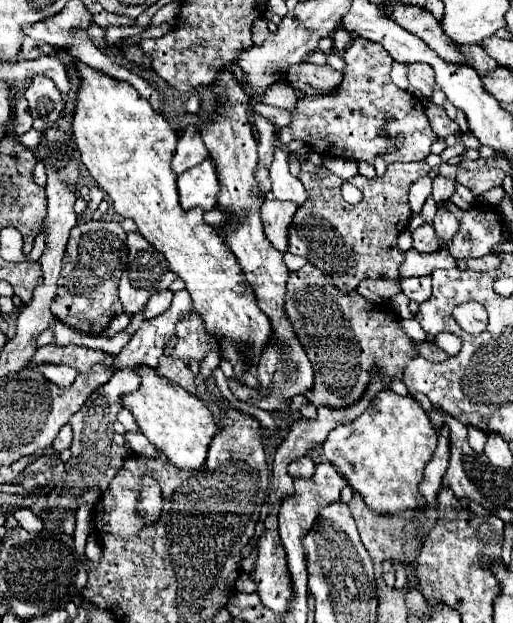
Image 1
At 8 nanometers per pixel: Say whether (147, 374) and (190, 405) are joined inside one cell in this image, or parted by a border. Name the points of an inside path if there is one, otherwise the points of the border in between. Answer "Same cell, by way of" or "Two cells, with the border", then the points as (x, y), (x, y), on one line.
Same cell, by way of (169, 393)

